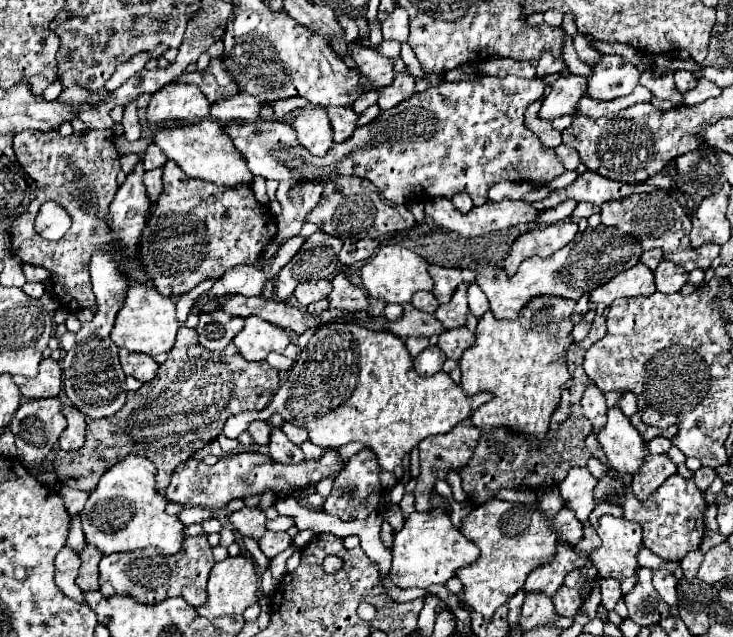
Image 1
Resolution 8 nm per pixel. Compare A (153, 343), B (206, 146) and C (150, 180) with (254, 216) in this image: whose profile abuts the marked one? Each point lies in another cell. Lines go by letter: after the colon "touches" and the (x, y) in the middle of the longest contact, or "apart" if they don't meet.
A: touches (161, 293)
B: touches (203, 179)
C: touches (161, 189)

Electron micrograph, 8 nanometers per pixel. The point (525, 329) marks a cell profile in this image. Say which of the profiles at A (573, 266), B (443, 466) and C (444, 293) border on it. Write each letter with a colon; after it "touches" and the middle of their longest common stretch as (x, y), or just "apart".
A: touches (528, 302)
B: touches (475, 425)
C: apart

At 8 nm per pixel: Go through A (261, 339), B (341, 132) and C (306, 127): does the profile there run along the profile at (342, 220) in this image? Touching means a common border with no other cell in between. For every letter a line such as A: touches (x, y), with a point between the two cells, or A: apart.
A: apart
B: apart
C: apart

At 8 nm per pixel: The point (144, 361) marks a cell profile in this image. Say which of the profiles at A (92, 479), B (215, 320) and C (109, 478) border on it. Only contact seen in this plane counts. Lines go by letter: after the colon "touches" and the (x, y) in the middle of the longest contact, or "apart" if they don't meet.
A: touches (154, 376)
B: apart
C: apart

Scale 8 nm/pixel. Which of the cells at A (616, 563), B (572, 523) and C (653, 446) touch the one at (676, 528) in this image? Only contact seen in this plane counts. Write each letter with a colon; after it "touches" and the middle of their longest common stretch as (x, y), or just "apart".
A: touches (639, 524)
B: apart
C: apart

